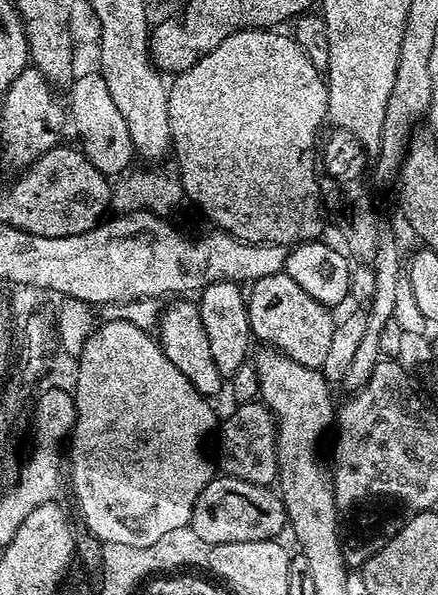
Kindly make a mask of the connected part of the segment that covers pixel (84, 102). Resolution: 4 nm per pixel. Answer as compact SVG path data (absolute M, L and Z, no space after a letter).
M97 71L83 76L80 74L69 91L69 117L72 126L73 123L75 125L82 153L100 173L115 177L115 174L121 172L131 159L133 160L135 154L127 123L124 122L110 91L107 90L106 80Z

